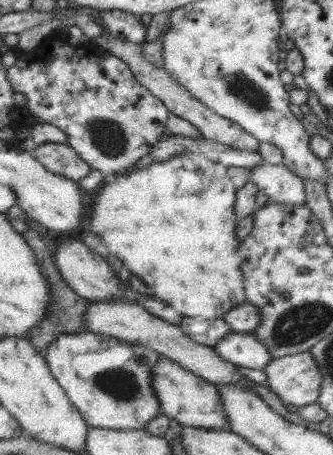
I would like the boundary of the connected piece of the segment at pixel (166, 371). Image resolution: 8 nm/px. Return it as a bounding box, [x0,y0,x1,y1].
[151,358,228,431]

